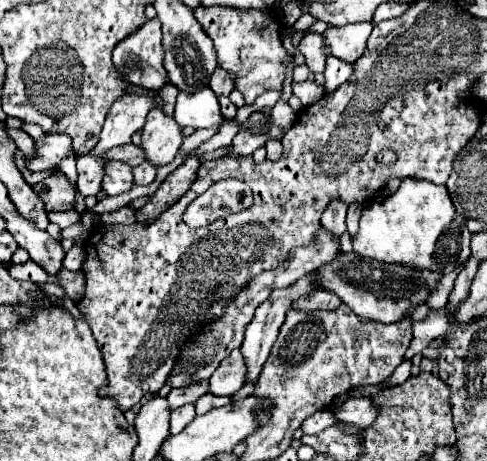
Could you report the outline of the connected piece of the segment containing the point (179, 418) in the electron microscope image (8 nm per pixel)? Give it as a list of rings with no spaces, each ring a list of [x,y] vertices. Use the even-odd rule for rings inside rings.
[[[192,403],[174,409],[172,417],[170,417],[170,433],[180,433],[194,419],[194,415],[196,415],[196,411],[194,411]]]

